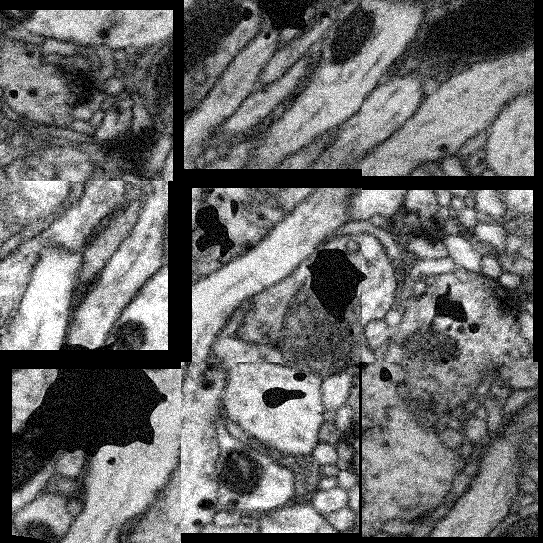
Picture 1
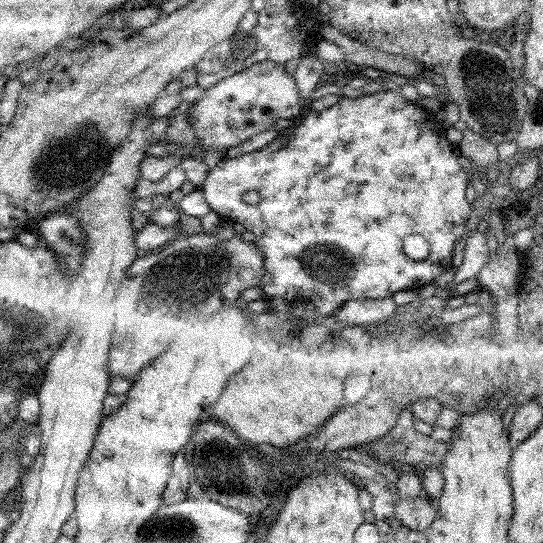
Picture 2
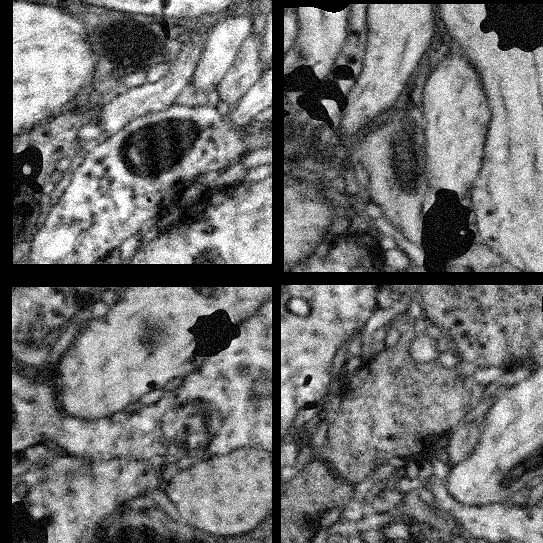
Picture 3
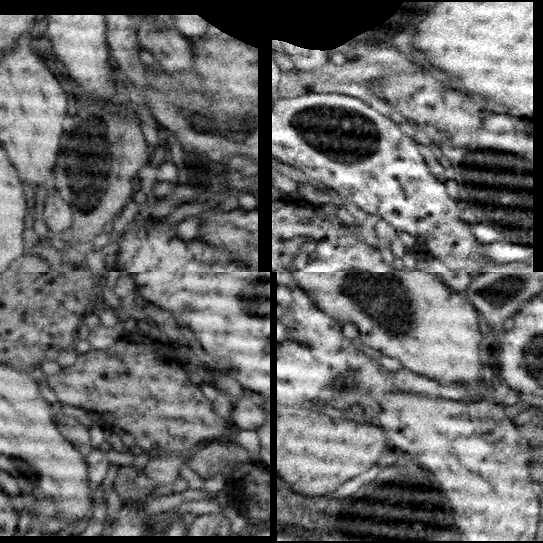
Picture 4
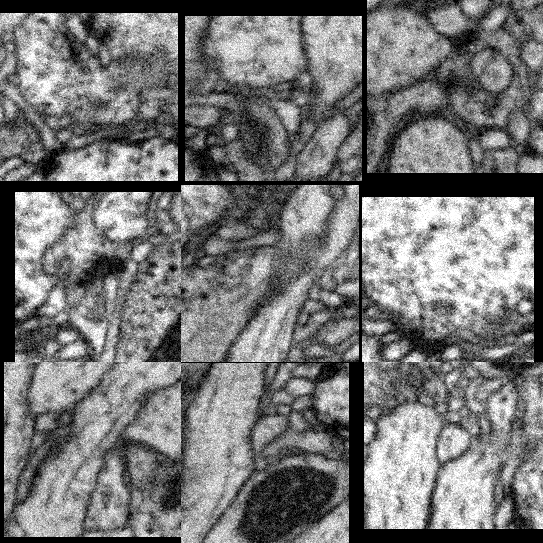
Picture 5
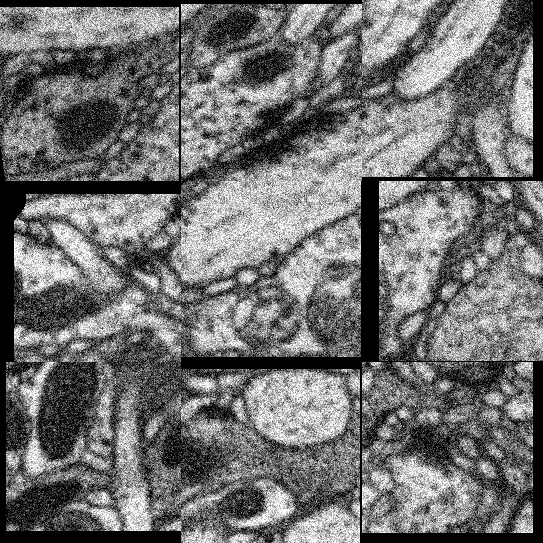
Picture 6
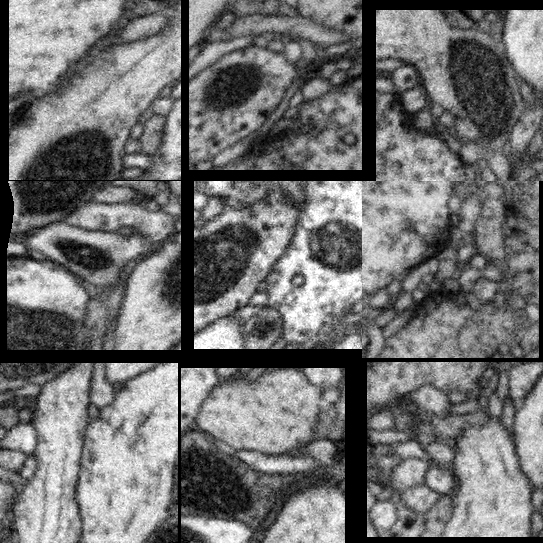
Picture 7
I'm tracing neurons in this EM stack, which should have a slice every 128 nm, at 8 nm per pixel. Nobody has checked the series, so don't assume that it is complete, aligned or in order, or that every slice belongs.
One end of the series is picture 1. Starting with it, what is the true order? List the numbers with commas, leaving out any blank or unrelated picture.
1, 6, 3, 4, 7, 2, 5

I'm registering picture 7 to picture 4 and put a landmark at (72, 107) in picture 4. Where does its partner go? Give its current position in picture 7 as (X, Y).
(493, 42)

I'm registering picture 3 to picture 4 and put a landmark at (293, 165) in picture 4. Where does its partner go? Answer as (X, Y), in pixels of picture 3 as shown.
(206, 173)

